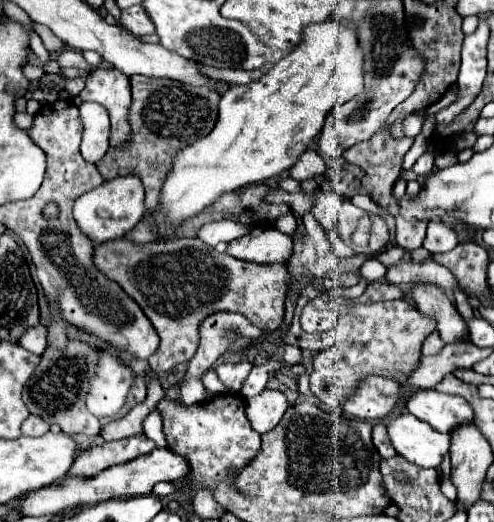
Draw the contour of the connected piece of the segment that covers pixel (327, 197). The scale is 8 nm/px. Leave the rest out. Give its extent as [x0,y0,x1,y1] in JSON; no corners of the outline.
[312,190,342,232]

